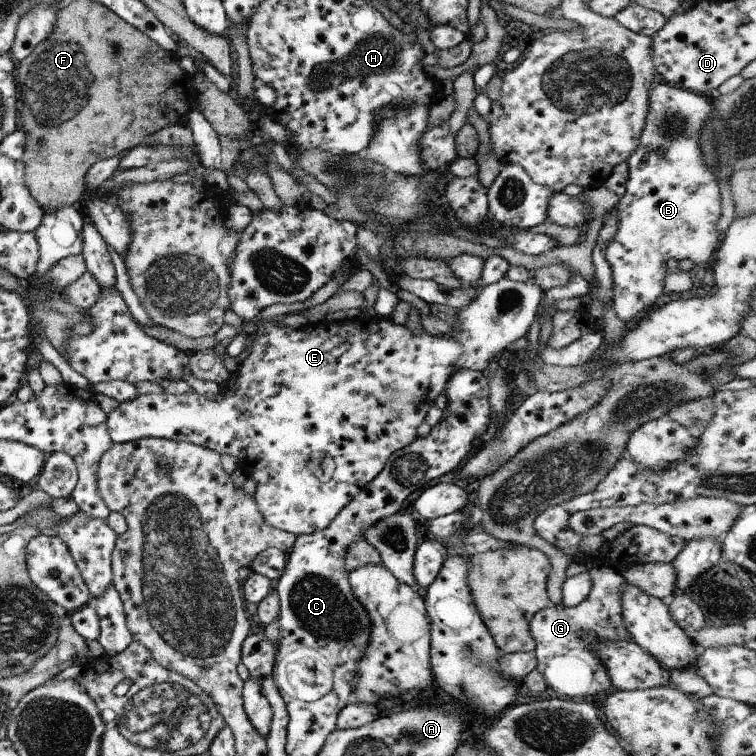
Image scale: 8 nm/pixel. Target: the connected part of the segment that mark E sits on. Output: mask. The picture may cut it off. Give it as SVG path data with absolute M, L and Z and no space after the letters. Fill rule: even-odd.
M506 277L502 278L499 282L496 282L492 285L484 285L484 288L482 288L482 292L478 294L478 296L466 307L463 309L458 310L458 314L456 314L456 324L452 326L454 328L454 333L450 336L442 336L441 338L437 338L436 336L428 335L428 333L424 332L423 334L420 334L419 336L413 335L406 326L401 326L400 324L396 324L393 322L390 317L389 318L378 318L376 316L372 315L366 315L365 313L360 314L358 318L341 318L340 320L336 320L335 322L331 322L328 320L318 320L318 322L314 322L313 324L309 324L304 328L288 328L288 326L278 326L277 320L272 320L272 322L262 322L260 324L259 329L257 330L257 333L254 334L253 337L251 337L251 351L250 354L243 360L241 363L241 367L239 368L239 376L235 379L233 378L233 375L230 375L229 378L224 380L220 384L220 394L215 399L209 399L205 396L199 395L196 391L192 393L186 393L183 395L173 395L168 393L158 393L158 394L141 394L138 395L134 400L126 401L123 403L120 403L110 414L108 414L108 418L106 418L106 426L108 426L108 434L110 434L110 439L113 440L114 443L122 443L125 442L132 442L140 440L141 438L148 438L148 437L160 437L165 439L170 439L173 441L186 441L187 443L192 443L201 447L209 448L210 450L216 451L220 454L230 454L230 456L236 456L236 458L239 458L239 465L240 467L243 467L245 469L246 475L252 477L255 480L255 483L257 484L255 488L255 493L253 494L255 496L255 501L257 502L258 508L260 509L260 512L262 513L262 516L264 517L264 520L266 521L267 525L273 526L276 529L280 529L292 534L298 535L305 535L305 534L312 534L314 531L325 529L330 522L332 522L332 519L351 501L351 498L354 498L359 491L361 491L366 485L369 484L371 480L374 480L376 476L378 476L378 473L384 468L384 465L386 464L386 461L389 460L390 456L394 454L397 450L400 450L401 448L404 448L407 444L410 444L416 437L416 428L422 424L422 421L425 420L426 413L429 412L429 408L434 405L434 401L440 394L443 394L445 392L445 388L447 385L447 382L449 381L449 378L451 377L451 374L456 369L472 369L473 371L483 371L490 368L490 366L495 363L499 359L503 359L506 354L514 349L514 341L518 340L521 336L527 337L528 329L534 322L534 318L537 317L537 315L540 313L540 308L543 304L543 294L544 291L536 282L534 282L534 278L530 277L528 280L524 280L524 282L518 282L518 281L512 281L507 279ZM312 452L324 452L324 454L328 454L328 456L332 456L332 460L338 460L338 464L336 464L336 468L334 468L334 474L332 474L332 478L330 478L330 484L326 482L320 482L314 474L310 474L308 470L306 470L306 462L310 460L310 454Z

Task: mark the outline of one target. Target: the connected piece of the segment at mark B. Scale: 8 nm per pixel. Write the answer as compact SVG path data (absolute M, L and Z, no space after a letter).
M652 84L649 92L649 110L639 147L626 161L629 164L627 189L618 204L619 227L614 240L606 247L605 255L613 274L613 307L626 324L636 323L641 316L655 307L656 298L664 293L665 278L670 274L664 264L674 258L689 258L697 265L706 265L721 245L716 224L722 216L720 188L715 174L704 160L701 150L702 130L712 116L709 97L670 84Z

